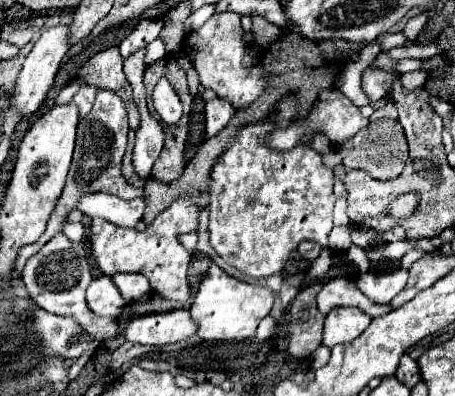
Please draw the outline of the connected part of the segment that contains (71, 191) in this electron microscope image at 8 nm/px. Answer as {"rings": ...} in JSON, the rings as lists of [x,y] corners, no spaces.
{"rings":[[[98,89],[92,111],[78,121],[74,159],[72,159],[72,165],[70,165],[62,195],[56,201],[56,207],[54,207],[52,217],[48,221],[48,229],[46,229],[44,237],[40,237],[40,243],[32,243],[32,245],[26,245],[24,249],[20,249],[20,257],[16,259],[16,275],[20,275],[20,269],[24,267],[26,259],[32,257],[44,245],[44,241],[48,241],[48,237],[54,237],[56,233],[62,231],[62,227],[66,223],[66,215],[72,211],[72,205],[80,199],[80,193],[106,191],[106,193],[118,195],[120,199],[126,199],[126,201],[138,199],[138,197],[144,195],[144,189],[132,187],[124,179],[124,175],[120,171],[122,155],[126,151],[126,133],[128,133],[128,117],[126,117],[124,101],[110,89]]]}

